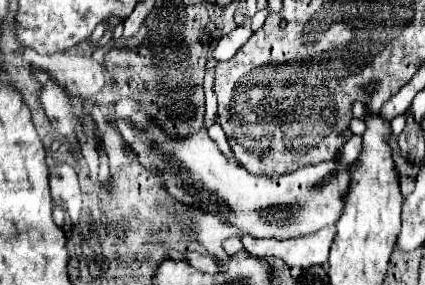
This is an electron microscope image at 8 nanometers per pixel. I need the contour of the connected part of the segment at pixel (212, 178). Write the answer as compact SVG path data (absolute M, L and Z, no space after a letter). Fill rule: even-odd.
M128 97L120 99L114 105L114 125L118 133L124 137L124 141L128 143L128 147L132 149L132 153L144 165L144 169L148 169L154 175L162 175L162 185L176 201L198 207L204 213L224 213L234 227L250 233L256 239L270 239L270 237L290 239L290 237L300 237L300 235L312 235L326 225L336 225L344 209L344 193L350 187L352 171L358 165L358 163L344 165L340 161L326 161L314 167L304 167L294 173L284 173L284 175L274 175L274 177L252 175L242 165L224 157L218 145L206 133L206 129L188 137L168 135L152 115L148 115L144 109L140 109L140 105L136 105L134 99L128 99Z

